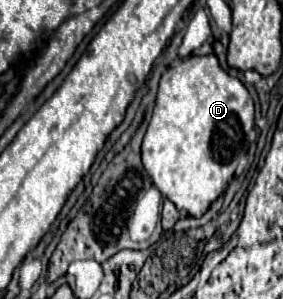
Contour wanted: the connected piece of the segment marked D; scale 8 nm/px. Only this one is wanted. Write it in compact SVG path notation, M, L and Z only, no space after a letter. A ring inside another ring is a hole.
M216 54L188 56L178 66L168 68L160 78L154 114L142 142L144 168L164 198L172 200L178 210L186 210L190 216L200 218L230 184L240 156L248 150L248 134L252 128L254 100L246 86L238 78L232 78L228 72L224 72Z

